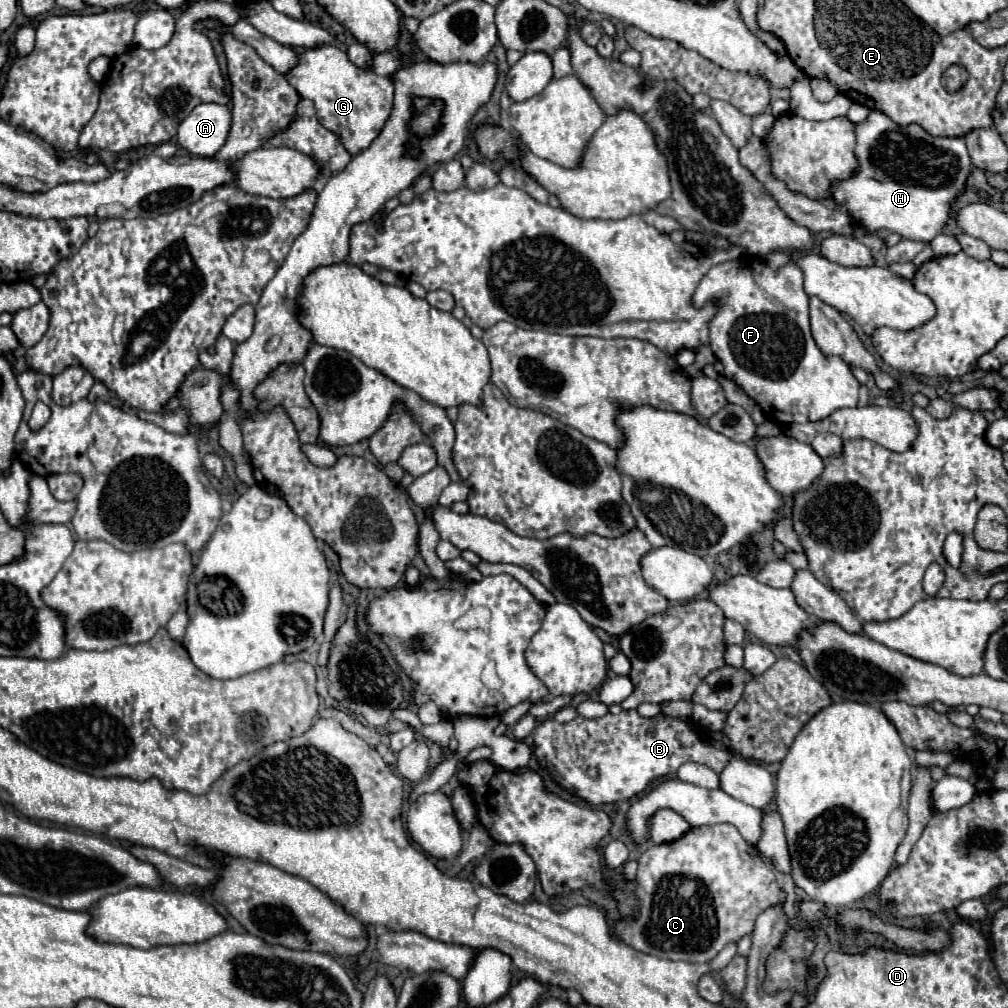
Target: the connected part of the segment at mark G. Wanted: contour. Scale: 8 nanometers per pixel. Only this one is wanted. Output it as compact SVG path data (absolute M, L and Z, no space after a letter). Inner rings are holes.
M322 44L306 50L298 56L296 66L286 72L286 80L300 92L300 96L314 102L320 122L340 136L342 144L352 156L370 146L390 116L394 92L392 80L378 76L372 70L356 68L342 48Z

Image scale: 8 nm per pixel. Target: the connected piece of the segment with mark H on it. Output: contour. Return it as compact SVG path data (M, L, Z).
M872 110L868 120L864 120L864 124L856 124L854 130L854 156L858 160L858 168L850 178L832 182L832 202L844 206L848 214L870 232L898 232L902 238L908 240L930 242L936 234L942 232L948 220L950 200L962 192L964 180L970 174L970 156L964 138L934 138L916 124L912 124L910 132L910 128L894 124L878 110Z

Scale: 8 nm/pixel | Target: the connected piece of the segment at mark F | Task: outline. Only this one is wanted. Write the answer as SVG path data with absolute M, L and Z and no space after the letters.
M742 256L736 260L728 260L716 264L708 270L708 274L700 280L692 304L694 308L702 308L706 300L718 298L722 308L708 322L710 328L710 348L716 358L724 364L724 376L734 380L754 402L764 410L768 420L780 424L792 422L808 422L822 420L832 414L836 408L856 406L858 404L858 380L852 370L840 356L826 356L816 346L810 334L808 322L808 296L802 288L802 272L794 264L782 266L778 270L768 268L764 262L754 260L750 256Z

